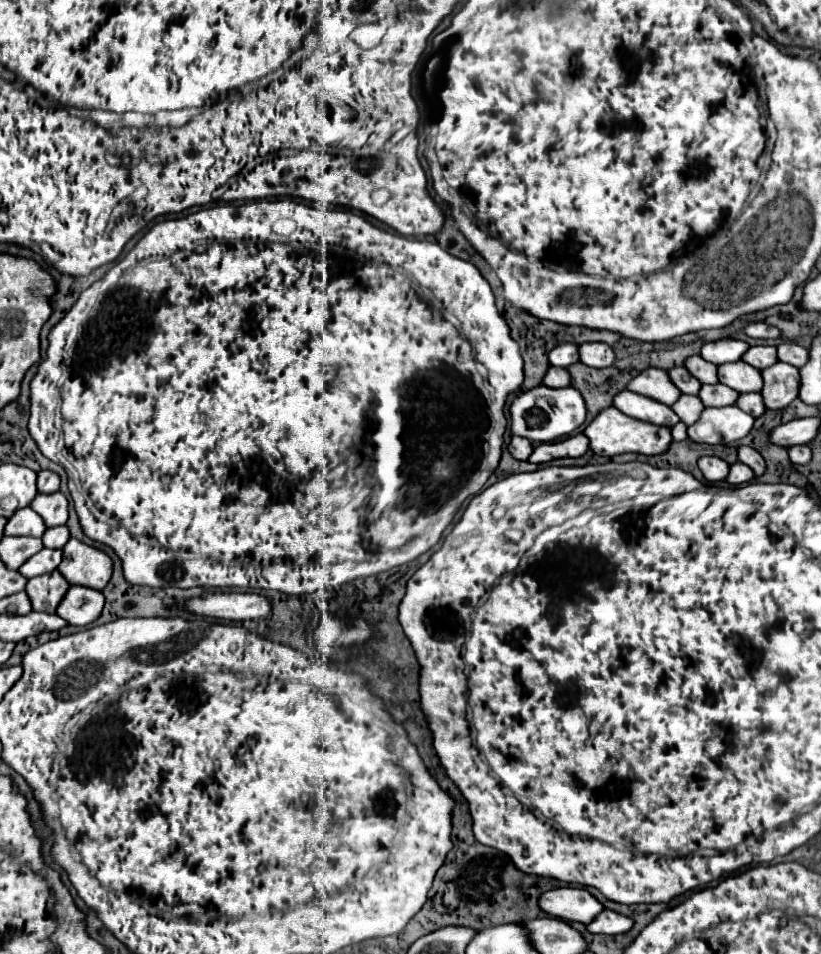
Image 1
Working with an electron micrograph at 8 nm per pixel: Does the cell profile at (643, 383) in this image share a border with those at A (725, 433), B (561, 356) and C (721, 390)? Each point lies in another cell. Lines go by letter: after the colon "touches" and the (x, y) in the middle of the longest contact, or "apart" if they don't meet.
A: apart
B: apart
C: apart

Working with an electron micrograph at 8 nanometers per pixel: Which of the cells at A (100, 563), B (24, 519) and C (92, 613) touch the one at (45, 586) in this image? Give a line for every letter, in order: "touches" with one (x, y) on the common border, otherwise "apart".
A: touches (64, 576)
B: apart
C: touches (61, 599)

